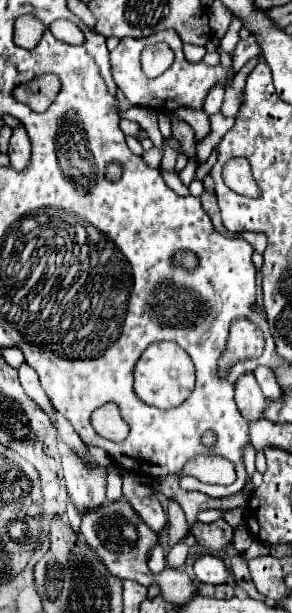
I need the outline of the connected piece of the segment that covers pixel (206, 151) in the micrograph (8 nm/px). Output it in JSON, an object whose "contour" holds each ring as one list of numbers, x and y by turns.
{"contour":[[220,112,209,117,210,131,202,141,202,149,198,154,200,163,205,163,216,144,235,123,234,117,224,117]]}

